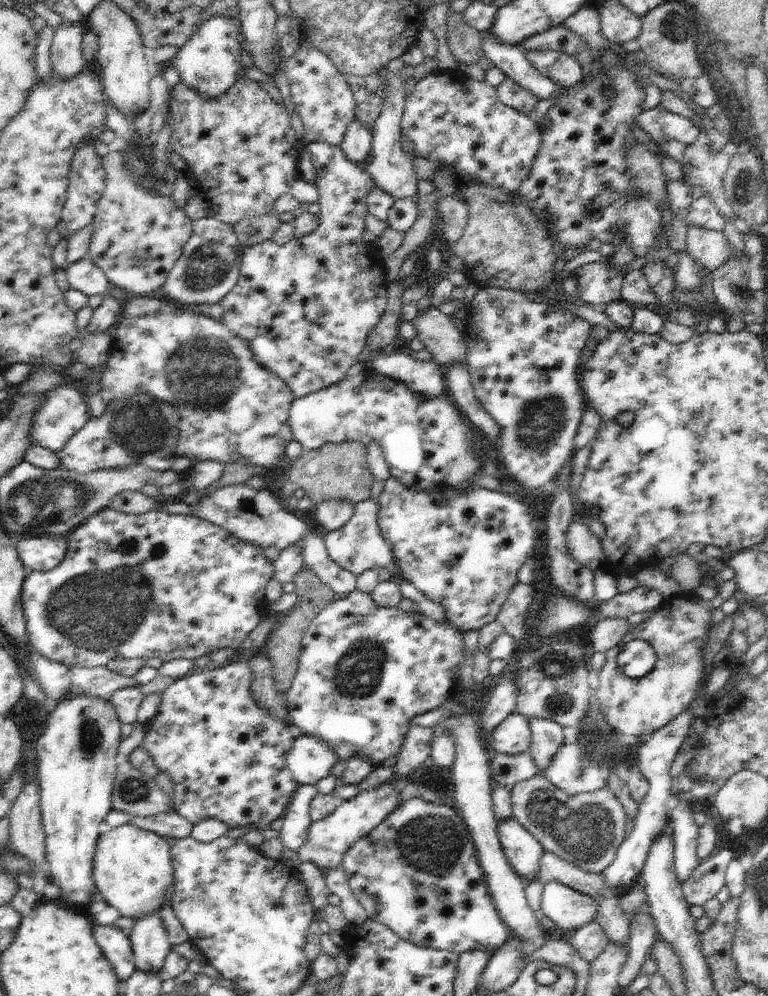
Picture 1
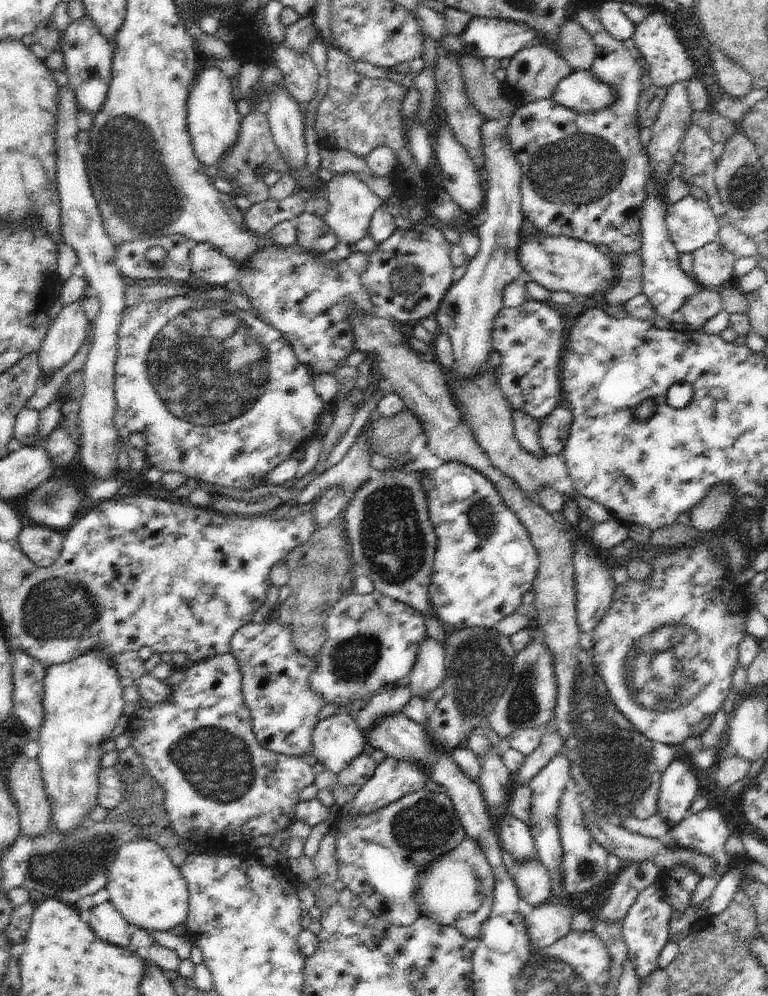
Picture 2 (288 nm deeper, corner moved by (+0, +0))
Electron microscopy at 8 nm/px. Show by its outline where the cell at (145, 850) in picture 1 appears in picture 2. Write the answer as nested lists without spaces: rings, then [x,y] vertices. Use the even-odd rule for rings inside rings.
[[[135,840],[123,844],[117,852],[117,860],[111,866],[109,878],[109,900],[115,902],[131,926],[149,932],[171,932],[173,928],[185,926],[189,916],[189,886],[181,876],[181,870],[171,864],[159,844],[151,840]]]

